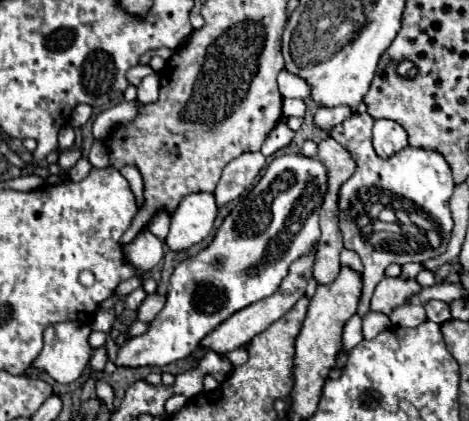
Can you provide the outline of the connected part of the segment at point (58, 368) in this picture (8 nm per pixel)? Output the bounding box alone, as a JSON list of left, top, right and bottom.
[31,322,93,384]

